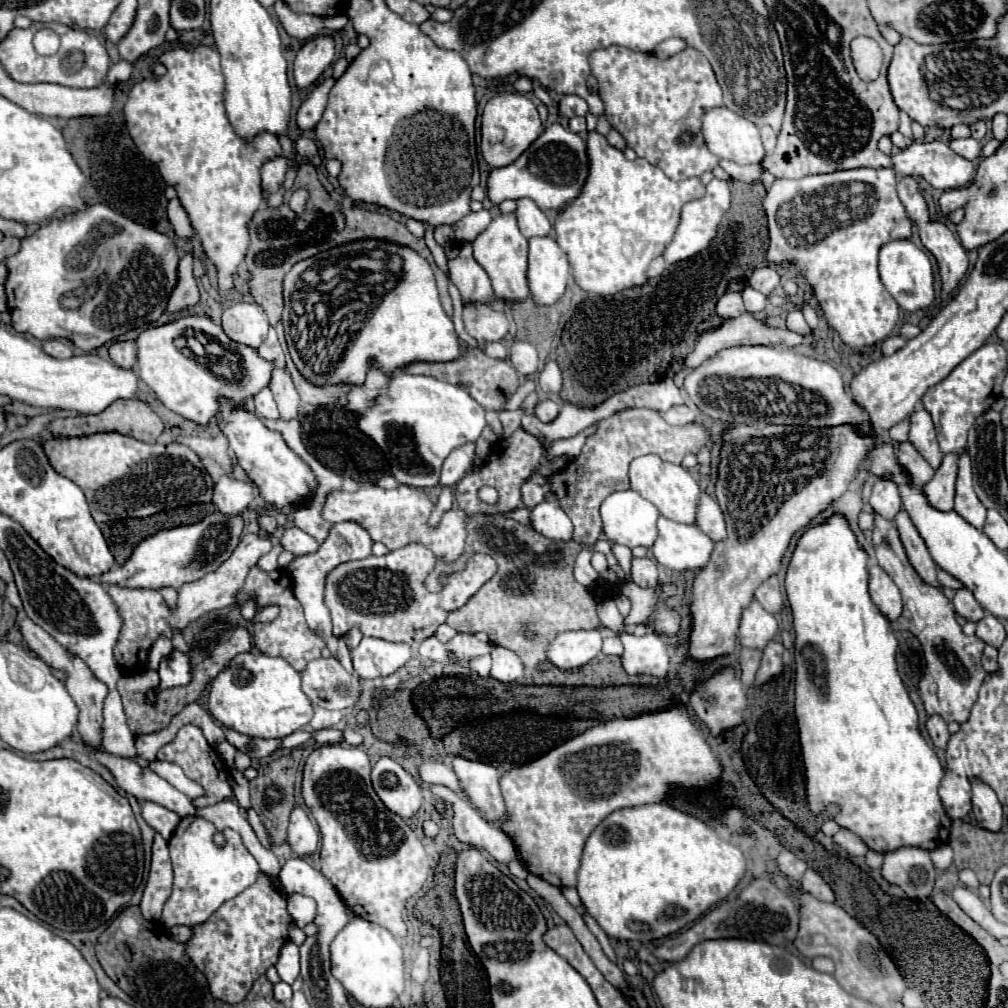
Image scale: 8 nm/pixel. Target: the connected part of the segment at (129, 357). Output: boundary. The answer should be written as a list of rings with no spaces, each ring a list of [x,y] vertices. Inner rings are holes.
[[[115,342],[115,344],[111,344],[109,356],[121,368],[131,368],[137,362],[137,354],[135,354],[135,344],[133,342]]]

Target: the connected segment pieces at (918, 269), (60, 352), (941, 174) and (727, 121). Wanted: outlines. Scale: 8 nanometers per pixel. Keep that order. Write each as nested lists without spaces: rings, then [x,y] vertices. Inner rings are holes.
[[[891,240],[879,250],[879,276],[885,290],[897,300],[903,310],[927,308],[933,298],[933,268],[923,250],[919,250],[911,240]]]
[[[47,340],[43,344],[43,350],[47,354],[55,356],[55,358],[71,358],[73,356],[73,350],[65,342],[61,342],[61,340]]]
[[[939,140],[933,142],[913,142],[909,148],[891,154],[893,162],[895,162],[895,172],[905,174],[905,176],[913,176],[913,178],[923,178],[925,182],[929,182],[933,188],[939,190],[951,190],[951,188],[961,188],[967,186],[973,180],[975,168],[973,162],[965,160],[963,156],[955,154],[949,144],[943,144]]]
[[[713,108],[703,116],[703,136],[709,150],[737,164],[759,164],[765,158],[759,128],[729,108]]]

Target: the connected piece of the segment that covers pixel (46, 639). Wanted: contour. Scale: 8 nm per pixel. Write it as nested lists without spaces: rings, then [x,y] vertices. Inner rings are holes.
[[[27,616],[21,618],[21,632],[23,638],[27,640],[29,648],[39,654],[39,658],[43,662],[47,662],[51,668],[65,672],[65,686],[67,692],[71,694],[71,698],[75,700],[75,704],[79,706],[79,726],[77,726],[77,734],[81,744],[89,746],[89,748],[101,748],[101,740],[103,740],[103,700],[107,696],[107,684],[101,682],[99,678],[95,678],[95,674],[89,670],[89,666],[77,656],[73,654],[69,648],[61,646],[55,638],[51,638],[51,634],[47,634],[45,630],[39,630],[39,626],[35,626]]]

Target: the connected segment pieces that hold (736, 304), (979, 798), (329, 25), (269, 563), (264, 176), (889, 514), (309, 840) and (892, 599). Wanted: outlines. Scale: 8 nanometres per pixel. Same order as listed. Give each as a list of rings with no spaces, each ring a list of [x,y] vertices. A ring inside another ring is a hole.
[[[735,290],[735,292],[727,292],[719,298],[717,302],[717,314],[727,318],[727,320],[733,320],[733,318],[739,318],[741,314],[745,314],[745,306],[743,306],[743,298],[741,298],[741,290]]]
[[[983,782],[973,784],[973,814],[979,828],[989,832],[999,832],[1003,826],[1003,806],[997,794]]]
[[[335,15],[331,17],[324,17],[323,22],[326,29],[331,31],[340,31],[349,22],[349,18],[346,15]]]
[[[275,546],[269,554],[265,554],[263,558],[259,558],[257,568],[263,570],[263,572],[273,572],[273,570],[277,570],[277,556],[279,556],[281,550],[283,550],[283,546]]]
[[[275,156],[271,160],[267,160],[261,166],[261,188],[267,194],[273,194],[281,188],[281,182],[285,182],[289,170],[289,158],[285,156]]]
[[[877,480],[875,482],[869,502],[871,502],[873,510],[877,514],[881,514],[885,520],[893,520],[897,516],[897,512],[901,510],[899,490],[893,482],[887,482],[887,480]]]
[[[295,808],[291,812],[291,822],[287,832],[289,832],[287,844],[297,856],[309,856],[317,850],[317,842],[319,842],[317,826],[313,826],[313,822],[307,818],[303,808]]]
[[[869,566],[869,594],[875,606],[893,622],[901,616],[901,594],[881,566]]]

